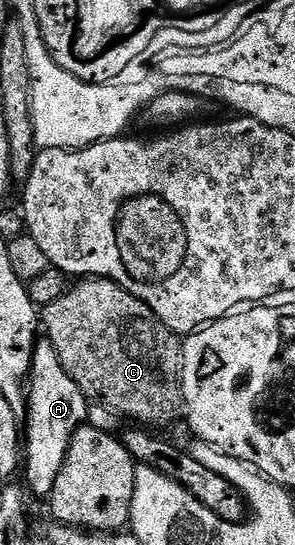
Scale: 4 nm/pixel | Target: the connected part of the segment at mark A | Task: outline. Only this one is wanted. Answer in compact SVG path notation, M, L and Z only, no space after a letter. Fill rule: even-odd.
M48 340L38 341L32 360L32 374L29 379L29 406L26 409L26 422L23 432L23 468L26 485L33 493L47 498L53 492L58 472L66 460L71 438L88 421L91 407L87 396L79 390L78 384L55 354L54 346Z

